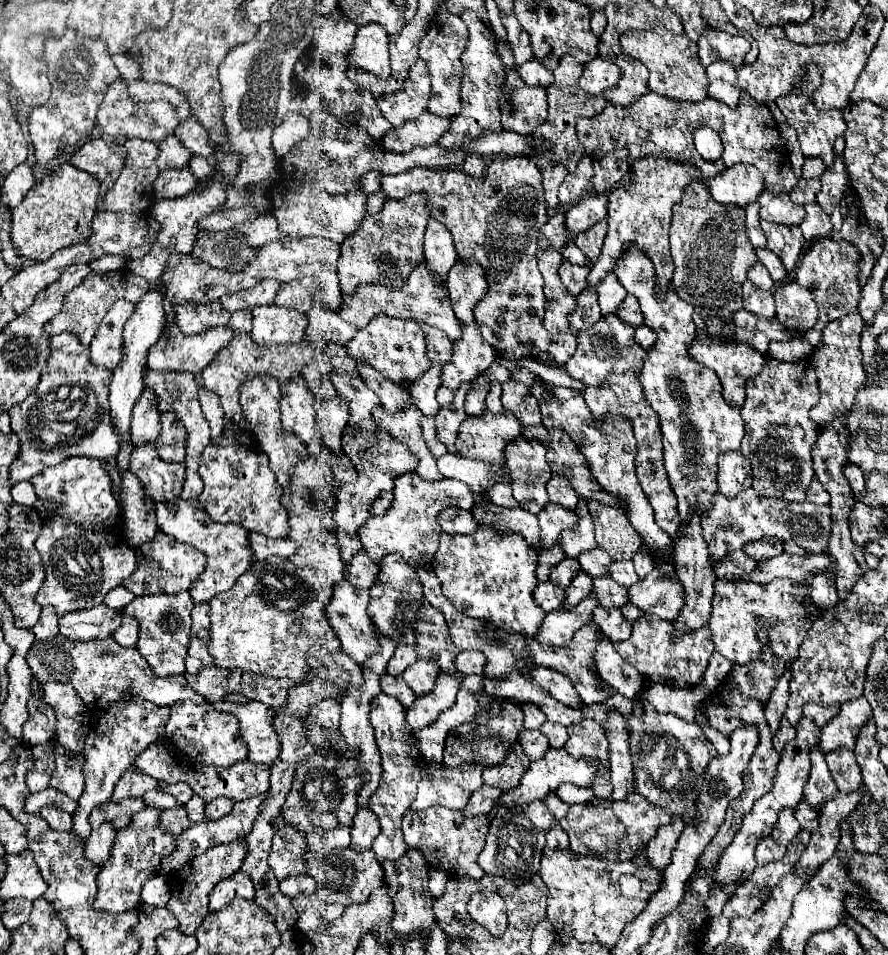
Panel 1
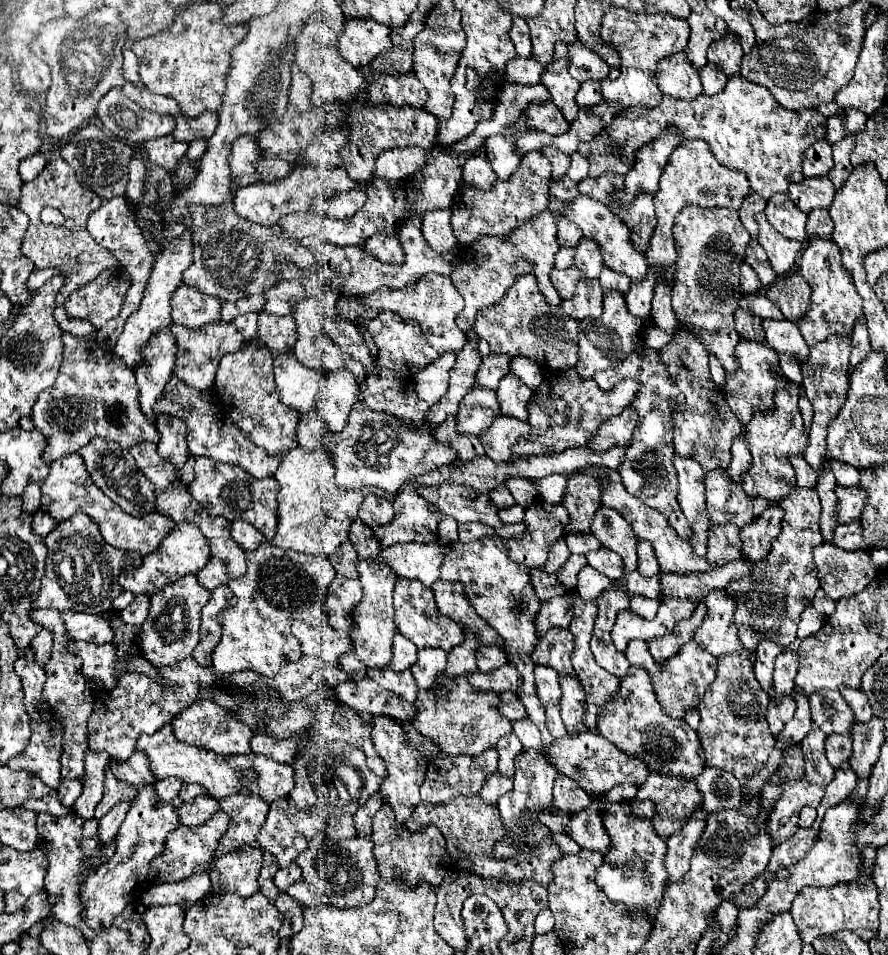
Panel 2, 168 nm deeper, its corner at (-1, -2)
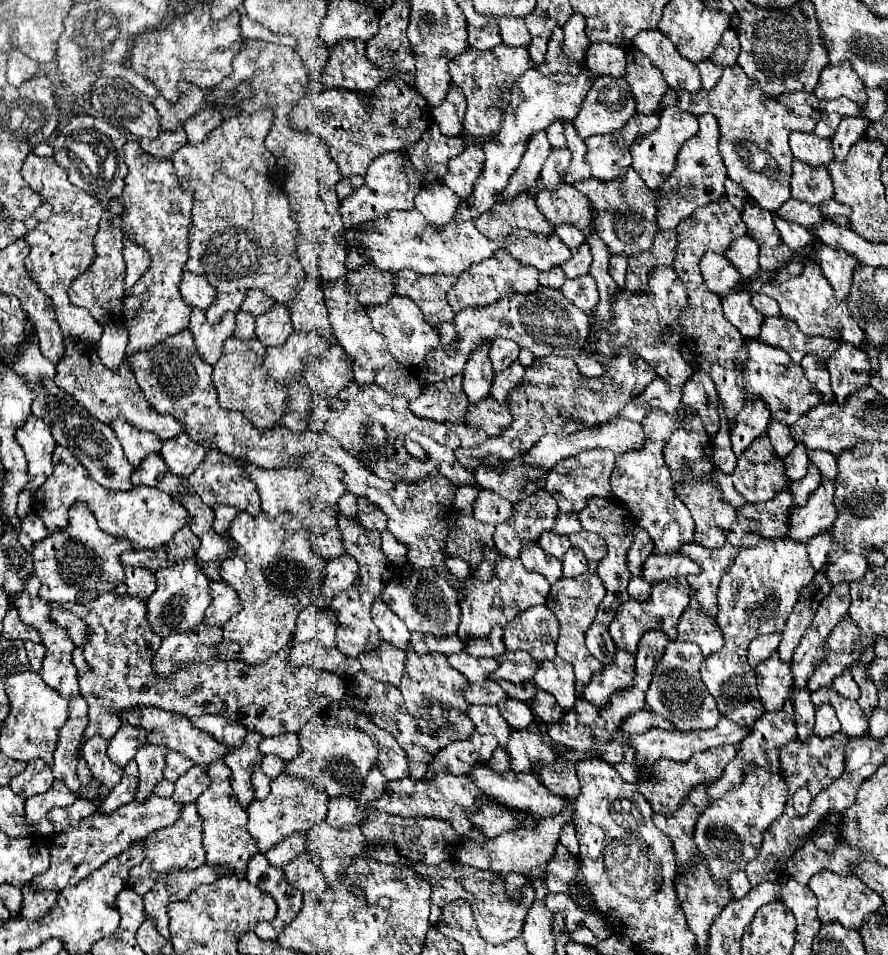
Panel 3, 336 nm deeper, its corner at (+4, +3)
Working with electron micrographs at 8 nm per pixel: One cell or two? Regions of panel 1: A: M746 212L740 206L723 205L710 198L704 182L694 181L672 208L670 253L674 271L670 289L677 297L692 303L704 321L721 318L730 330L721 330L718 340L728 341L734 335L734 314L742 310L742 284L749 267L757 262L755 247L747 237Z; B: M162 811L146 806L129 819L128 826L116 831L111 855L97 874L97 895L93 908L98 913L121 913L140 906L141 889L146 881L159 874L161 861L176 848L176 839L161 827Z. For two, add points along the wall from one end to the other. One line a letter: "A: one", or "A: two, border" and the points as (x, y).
A: one
B: one

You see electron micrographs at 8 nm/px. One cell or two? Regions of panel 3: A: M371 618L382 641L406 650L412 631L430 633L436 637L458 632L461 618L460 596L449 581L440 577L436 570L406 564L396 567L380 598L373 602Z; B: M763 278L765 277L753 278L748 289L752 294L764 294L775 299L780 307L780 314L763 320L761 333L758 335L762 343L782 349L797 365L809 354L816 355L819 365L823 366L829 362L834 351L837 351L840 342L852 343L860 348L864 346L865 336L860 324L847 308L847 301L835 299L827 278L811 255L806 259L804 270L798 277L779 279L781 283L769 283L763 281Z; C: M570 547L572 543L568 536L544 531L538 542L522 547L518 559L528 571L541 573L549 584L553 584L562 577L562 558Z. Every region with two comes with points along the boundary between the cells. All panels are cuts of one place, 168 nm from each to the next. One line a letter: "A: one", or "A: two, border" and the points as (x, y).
A: two, border (380, 598), (394, 614), (410, 631)
B: two, border (779, 314), (790, 318), (804, 334), (826, 336), (839, 342)
C: two, border (538, 542), (546, 553), (561, 559)

